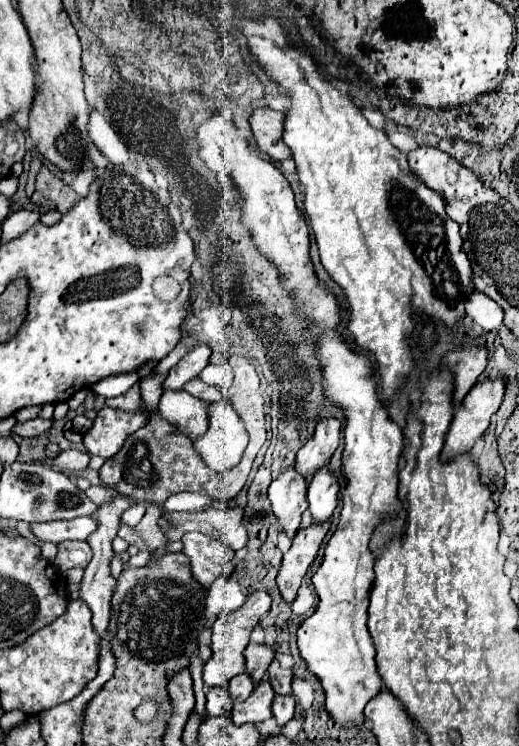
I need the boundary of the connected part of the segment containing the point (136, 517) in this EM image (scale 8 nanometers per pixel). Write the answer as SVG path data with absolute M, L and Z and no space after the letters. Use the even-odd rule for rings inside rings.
M138 503L138 507L130 507L130 511L124 511L124 513L122 513L122 523L130 525L130 527L136 527L136 525L142 521L144 511L146 511L144 503Z

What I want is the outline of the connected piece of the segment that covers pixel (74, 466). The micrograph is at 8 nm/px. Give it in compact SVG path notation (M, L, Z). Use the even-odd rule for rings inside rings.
M68 449L56 455L56 467L62 471L82 471L88 467L88 463L90 463L90 455L76 449Z

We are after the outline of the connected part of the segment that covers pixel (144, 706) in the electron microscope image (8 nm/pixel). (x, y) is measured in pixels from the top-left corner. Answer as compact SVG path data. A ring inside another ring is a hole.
M146 699L134 709L134 719L140 725L148 725L158 717L158 711L160 711L160 703L156 699Z

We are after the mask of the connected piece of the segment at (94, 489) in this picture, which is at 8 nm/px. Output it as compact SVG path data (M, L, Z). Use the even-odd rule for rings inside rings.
M90 485L90 487L86 489L86 495L88 495L96 505L100 505L100 503L112 499L114 491L112 491L110 487L106 487L106 485Z

